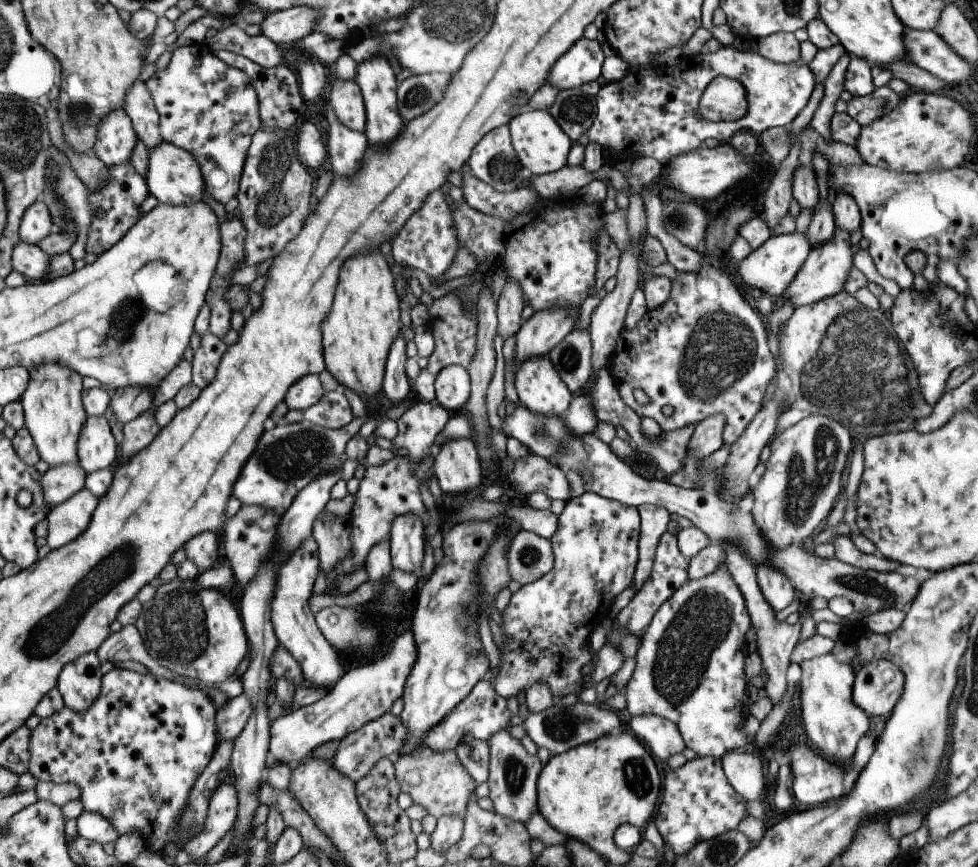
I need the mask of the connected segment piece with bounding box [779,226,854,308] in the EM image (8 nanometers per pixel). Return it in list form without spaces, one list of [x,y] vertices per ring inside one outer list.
[[[835,226],[835,232],[833,232],[833,238],[815,246],[809,252],[807,258],[801,268],[795,274],[793,281],[785,288],[785,291],[779,297],[783,302],[789,300],[793,307],[812,304],[827,298],[834,296],[840,291],[843,291],[845,280],[847,280],[847,274],[851,270],[853,253],[851,252],[851,244],[849,244],[849,234],[839,230]]]

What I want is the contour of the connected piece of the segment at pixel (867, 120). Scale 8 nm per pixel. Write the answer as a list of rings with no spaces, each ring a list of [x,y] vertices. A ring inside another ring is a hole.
[[[887,86],[874,87],[871,94],[852,97],[847,104],[846,114],[859,124],[860,127],[871,124],[873,120],[889,114],[902,97],[892,92]]]

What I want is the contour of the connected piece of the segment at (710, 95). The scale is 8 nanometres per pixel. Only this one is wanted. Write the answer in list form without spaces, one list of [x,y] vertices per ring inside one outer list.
[[[715,76],[699,94],[695,100],[695,111],[702,118],[702,123],[717,123],[724,121],[735,121],[742,118],[746,112],[746,97],[744,89],[737,80]]]

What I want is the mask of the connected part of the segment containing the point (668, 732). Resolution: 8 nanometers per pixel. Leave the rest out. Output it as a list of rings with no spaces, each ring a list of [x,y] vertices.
[[[652,714],[632,716],[629,728],[633,736],[657,760],[667,760],[686,747],[678,728],[666,718]]]

